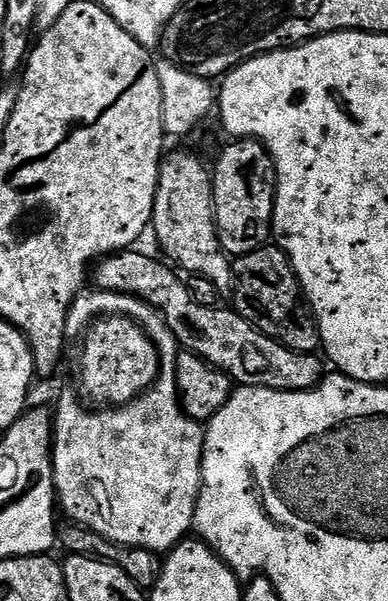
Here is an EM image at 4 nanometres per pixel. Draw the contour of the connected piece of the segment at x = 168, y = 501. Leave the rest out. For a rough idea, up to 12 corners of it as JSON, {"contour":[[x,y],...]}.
{"contour":[[171,362],[123,407],[54,410],[73,524],[167,553],[193,530],[204,427]]}

